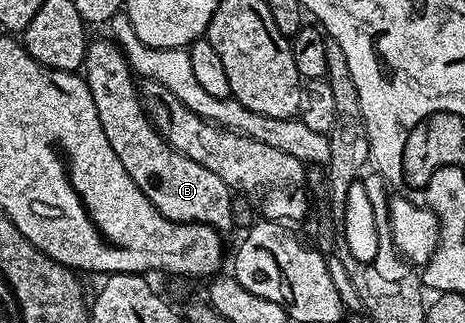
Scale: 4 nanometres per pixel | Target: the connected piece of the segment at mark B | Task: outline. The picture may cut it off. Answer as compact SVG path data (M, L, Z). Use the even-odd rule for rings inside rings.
M92 40L87 46L87 54L83 60L82 76L87 82L89 91L93 95L93 103L97 107L97 115L101 119L101 127L105 131L105 139L109 139L109 147L117 151L117 159L121 159L121 167L129 171L129 179L141 187L141 191L161 211L161 215L170 221L196 221L201 225L212 225L220 231L227 231L231 225L231 197L232 190L213 171L201 167L201 163L193 163L176 149L170 149L163 141L163 136L151 126L143 102L139 100L137 77L127 62L123 50L115 44L114 40Z

